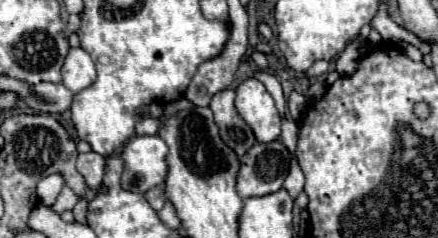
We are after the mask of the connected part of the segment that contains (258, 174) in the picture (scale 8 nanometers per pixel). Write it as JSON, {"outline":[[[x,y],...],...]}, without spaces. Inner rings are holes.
{"outline":[[[256,142],[244,154],[238,172],[238,194],[242,198],[266,196],[282,188],[290,168],[290,152],[280,142]]]}

